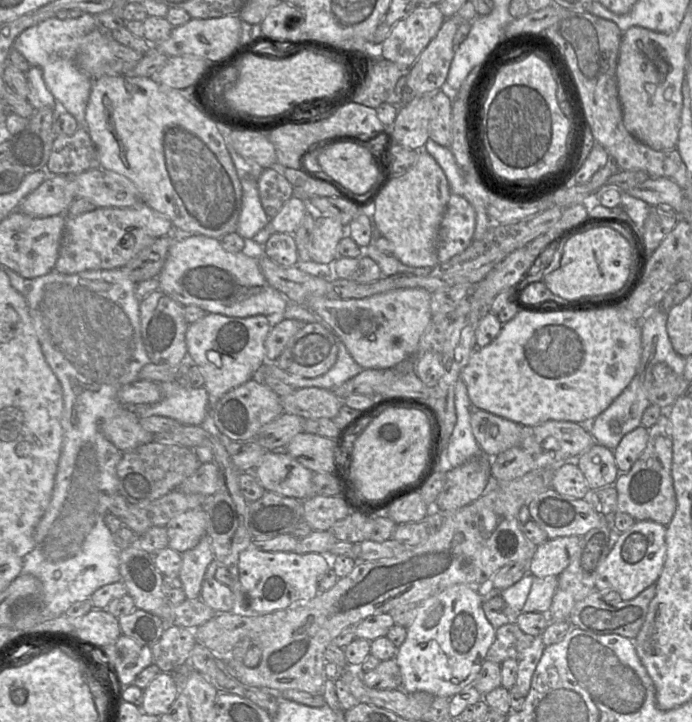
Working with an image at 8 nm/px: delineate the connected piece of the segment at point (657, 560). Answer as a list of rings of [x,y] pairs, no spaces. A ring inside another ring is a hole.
[[[641,520],[622,532],[599,568],[595,589],[615,592],[611,594],[615,600],[630,600],[650,585],[656,584],[665,561],[666,527],[652,520]]]

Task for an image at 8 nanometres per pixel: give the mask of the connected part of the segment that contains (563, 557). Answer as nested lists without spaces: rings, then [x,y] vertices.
[[[579,536],[547,539],[537,546],[528,562],[528,573],[534,577],[558,576],[570,563],[580,543]]]

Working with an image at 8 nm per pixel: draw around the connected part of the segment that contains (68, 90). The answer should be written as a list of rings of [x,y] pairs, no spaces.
[[[83,13],[79,18],[59,20],[54,17],[24,30],[14,41],[13,48],[21,53],[30,66],[41,68],[47,89],[58,107],[70,113],[80,127],[85,127],[85,112],[92,79],[80,71],[74,62],[81,39],[98,27],[95,15]]]

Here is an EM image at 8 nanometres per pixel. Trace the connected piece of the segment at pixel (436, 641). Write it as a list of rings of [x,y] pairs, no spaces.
[[[455,584],[431,595],[418,605],[414,621],[395,654],[401,688],[407,693],[428,692],[451,698],[472,685],[495,640],[496,629],[486,618],[475,587]]]

